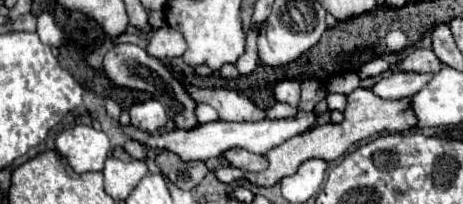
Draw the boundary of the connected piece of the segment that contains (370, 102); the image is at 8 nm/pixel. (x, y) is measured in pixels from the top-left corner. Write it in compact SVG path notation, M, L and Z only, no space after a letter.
M357 88L353 90L349 96L347 96L347 108L345 108L345 118L343 122L339 124L323 124L323 126L315 126L275 148L271 148L267 154L265 154L265 160L267 160L267 168L261 170L261 172L247 172L247 170L241 170L241 168L235 168L235 166L219 166L213 170L215 178L223 184L233 184L233 182L239 182L239 180L247 180L255 186L265 186L265 188L271 188L275 184L279 184L283 178L291 176L297 172L299 164L307 162L307 160L313 160L313 158L321 158L325 162L333 162L337 158L341 158L353 144L359 144L361 140L369 138L373 132L381 132L381 130L387 130L387 132L403 132L403 130L409 130L415 126L415 116L413 112L409 110L409 98L401 98L401 100L383 100L379 96L375 96L373 92L369 90L363 90L363 88Z

